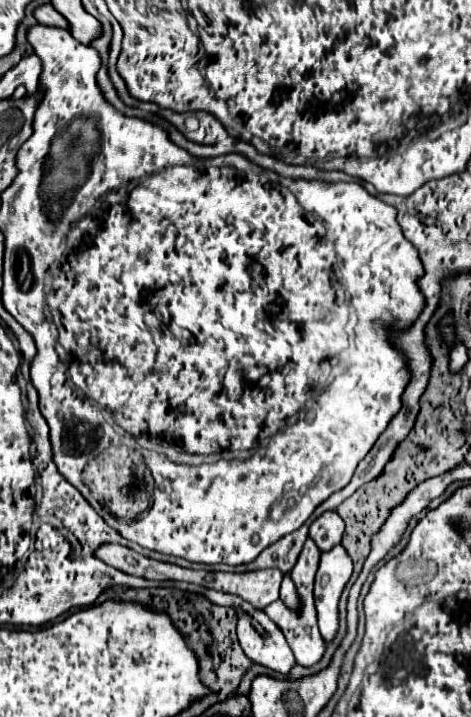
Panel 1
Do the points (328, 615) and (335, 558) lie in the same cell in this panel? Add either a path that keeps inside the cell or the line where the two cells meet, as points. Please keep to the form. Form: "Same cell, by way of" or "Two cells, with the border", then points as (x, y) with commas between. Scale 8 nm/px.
Same cell, by way of (335, 587)

